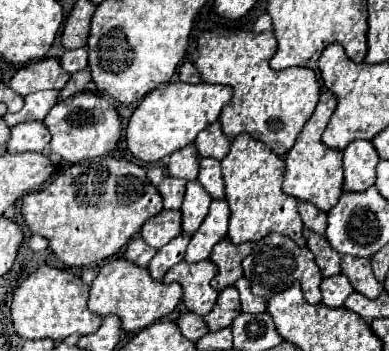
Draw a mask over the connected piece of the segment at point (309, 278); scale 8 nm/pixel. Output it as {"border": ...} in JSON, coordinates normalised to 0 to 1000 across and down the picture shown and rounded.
{"border":[[[689,670],[679,681],[668,681],[663,692],[648,692],[648,721],[622,744],[627,761],[627,789],[643,801],[648,835],[663,846],[679,846],[684,858],[740,823],[751,806],[771,806],[776,829],[781,829],[781,852],[797,869],[817,869],[823,863],[823,801],[828,783],[817,772],[817,755],[807,749],[807,726],[792,704],[766,704],[761,692],[751,692],[751,681],[730,675],[730,670]]]}

